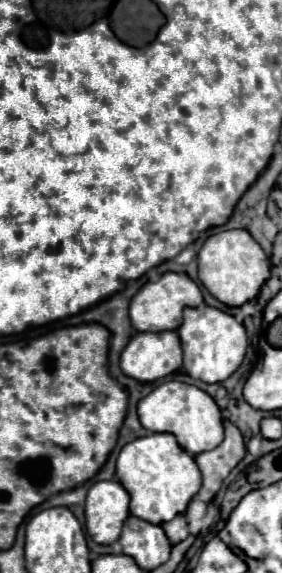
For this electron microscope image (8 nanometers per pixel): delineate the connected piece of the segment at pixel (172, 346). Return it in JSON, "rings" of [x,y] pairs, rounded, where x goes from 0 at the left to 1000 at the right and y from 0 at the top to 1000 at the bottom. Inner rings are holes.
{"rings":[[[624,578],[482,581],[440,606],[426,640],[504,668],[574,661],[645,640],[645,606]]]}

